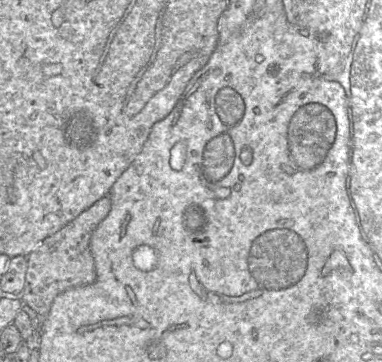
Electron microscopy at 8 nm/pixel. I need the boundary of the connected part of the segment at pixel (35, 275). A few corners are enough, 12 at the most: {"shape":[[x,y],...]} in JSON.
{"shape":[[102,197],[27,255],[21,299],[40,337],[54,299],[90,285]]}

